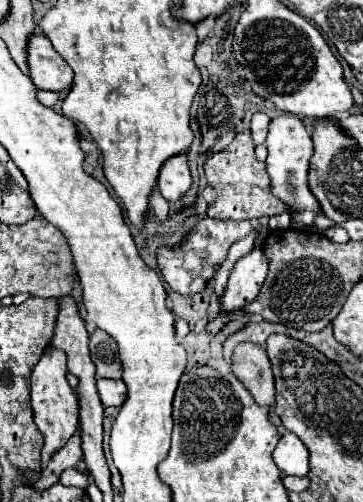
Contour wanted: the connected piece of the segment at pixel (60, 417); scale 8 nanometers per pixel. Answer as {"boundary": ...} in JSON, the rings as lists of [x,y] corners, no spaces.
{"boundary":[[[52,346],[46,348],[40,362],[32,370],[32,410],[34,410],[34,422],[38,430],[44,436],[44,448],[42,448],[42,468],[54,458],[54,454],[64,448],[64,444],[70,440],[78,426],[78,398],[76,392],[70,388],[66,380],[66,354],[62,350],[56,350]]]}

